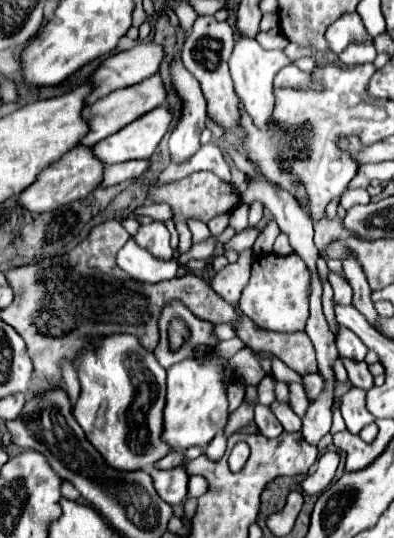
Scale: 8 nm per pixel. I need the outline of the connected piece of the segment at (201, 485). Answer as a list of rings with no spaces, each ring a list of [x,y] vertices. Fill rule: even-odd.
[[[190,476],[190,484],[188,484],[188,496],[190,498],[200,498],[206,490],[208,490],[208,484],[202,476]]]

